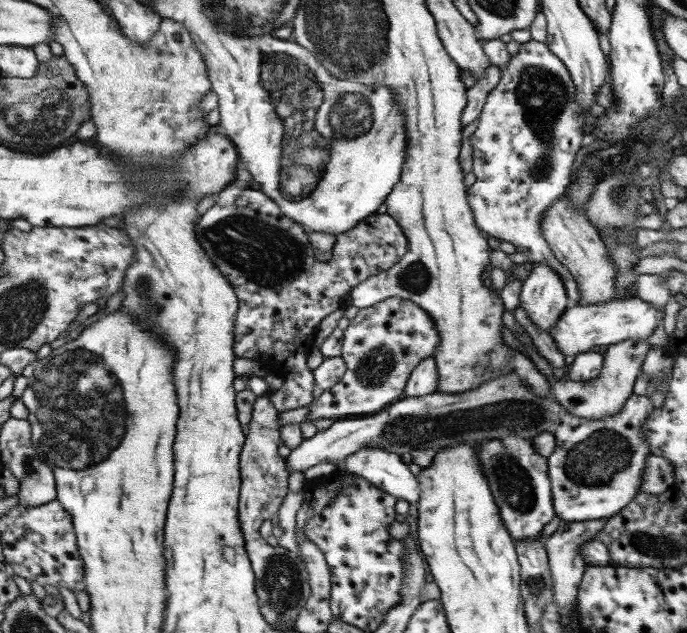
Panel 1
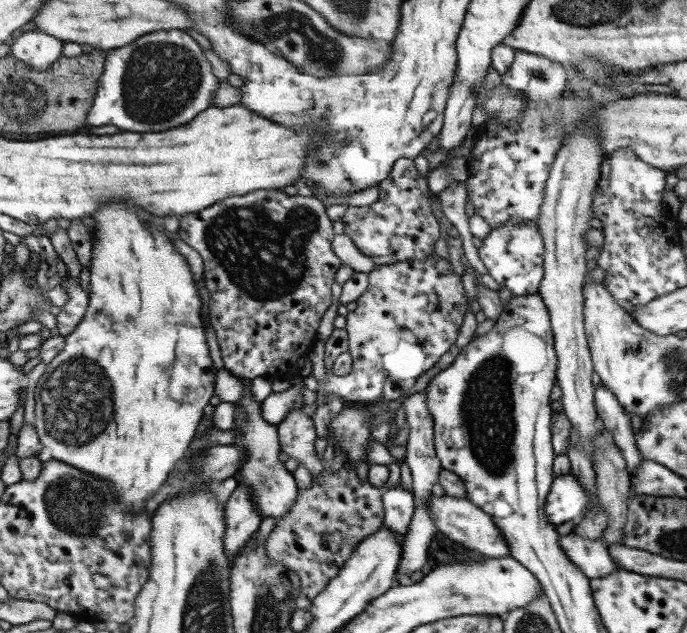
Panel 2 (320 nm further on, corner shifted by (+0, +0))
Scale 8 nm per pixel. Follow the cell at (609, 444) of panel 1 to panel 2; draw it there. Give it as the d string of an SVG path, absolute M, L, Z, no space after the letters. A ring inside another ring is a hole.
M573 472L554 477L544 500L547 522L558 525L576 521L584 513L588 503L588 492L578 483Z

